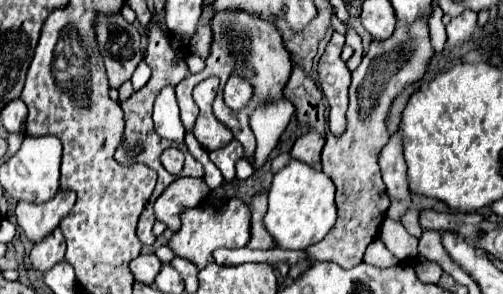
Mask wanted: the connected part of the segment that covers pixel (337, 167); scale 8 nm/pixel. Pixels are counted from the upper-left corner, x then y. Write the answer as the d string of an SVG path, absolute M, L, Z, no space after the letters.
M419 20L413 26L397 24L391 38L377 42L373 40L369 52L363 56L359 68L353 72L353 82L349 88L349 108L347 108L347 128L343 136L327 136L321 158L323 172L337 186L337 208L339 218L327 236L309 246L307 254L315 260L331 260L337 264L359 264L367 246L377 238L379 226L385 218L389 196L379 172L379 152L389 140L387 116L393 100L413 82L421 80L427 72L427 64L433 58L433 48L429 42L429 26Z

